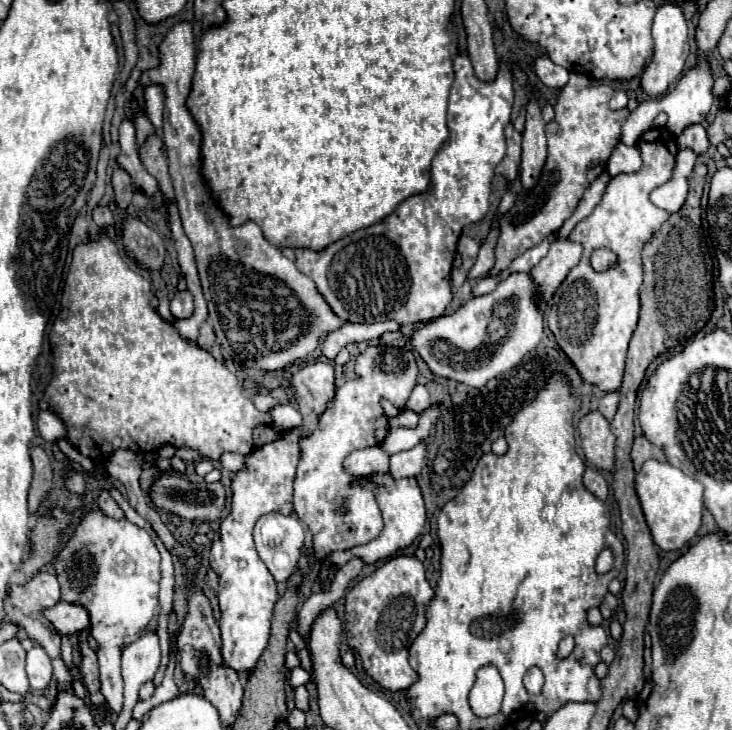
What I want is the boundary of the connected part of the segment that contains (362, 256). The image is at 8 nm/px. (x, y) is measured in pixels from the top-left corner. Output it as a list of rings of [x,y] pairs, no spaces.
[[[456,54],[454,58],[454,84],[448,102],[448,130],[450,138],[442,144],[432,160],[432,188],[406,198],[394,214],[378,224],[358,230],[338,242],[330,244],[320,252],[296,250],[296,266],[302,274],[310,276],[320,294],[326,298],[330,308],[346,322],[382,322],[396,320],[398,324],[418,324],[430,322],[444,316],[448,304],[452,302],[450,290],[450,270],[456,254],[456,244],[464,226],[478,222],[488,212],[490,180],[494,168],[506,154],[504,126],[510,122],[514,90],[512,74],[508,62],[500,62],[498,74],[492,82],[480,82],[474,76],[472,62],[466,54]]]

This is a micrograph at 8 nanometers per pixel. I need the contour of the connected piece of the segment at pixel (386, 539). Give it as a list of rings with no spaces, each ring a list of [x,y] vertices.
[[[376,472],[376,474],[370,474],[366,478],[358,478],[358,484],[368,484],[368,482],[376,484],[376,502],[378,502],[382,518],[384,518],[384,532],[380,532],[380,536],[376,540],[372,540],[372,544],[364,544],[364,546],[350,548],[350,550],[330,552],[322,562],[328,562],[334,572],[340,570],[352,558],[360,558],[360,560],[364,560],[364,564],[374,564],[382,558],[394,556],[398,550],[408,548],[422,534],[422,528],[426,524],[424,498],[422,498],[422,490],[420,490],[420,484],[418,484],[416,478],[398,480],[398,486],[396,486],[396,480],[390,474]]]

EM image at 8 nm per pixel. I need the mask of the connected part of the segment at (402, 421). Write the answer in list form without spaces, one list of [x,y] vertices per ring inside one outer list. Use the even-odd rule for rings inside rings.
[[[402,412],[400,416],[388,418],[390,428],[398,428],[398,426],[414,426],[418,422],[418,414],[416,412]]]

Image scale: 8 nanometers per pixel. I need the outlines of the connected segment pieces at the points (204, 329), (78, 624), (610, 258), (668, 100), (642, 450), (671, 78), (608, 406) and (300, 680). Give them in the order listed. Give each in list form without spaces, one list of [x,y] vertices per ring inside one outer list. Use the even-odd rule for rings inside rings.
[[[208,320],[200,326],[198,346],[200,346],[200,348],[204,348],[206,352],[210,352],[218,362],[222,362],[222,364],[224,364],[224,358],[222,358],[220,346],[218,346],[218,342],[216,342],[216,336],[214,336],[214,330],[212,330],[212,324],[210,324]]]
[[[58,602],[42,614],[60,636],[78,636],[88,630],[90,624],[86,610],[80,610],[80,606],[68,606],[68,602]]]
[[[600,248],[600,250],[594,250],[592,252],[592,258],[590,258],[590,264],[596,272],[606,272],[610,268],[616,266],[616,254],[612,250],[606,250],[606,248]]]
[[[702,62],[690,68],[672,92],[660,100],[660,110],[668,114],[666,130],[678,136],[684,128],[700,124],[706,118],[716,98],[712,96],[712,72]]]
[[[640,436],[640,438],[634,440],[634,446],[632,446],[632,460],[634,460],[634,470],[636,470],[636,472],[640,472],[640,468],[642,468],[642,464],[644,464],[646,460],[666,462],[664,452],[662,452],[660,448],[652,446],[644,436]]]
[[[666,2],[662,8],[658,8],[656,16],[654,16],[654,26],[652,26],[652,36],[654,36],[654,56],[650,60],[650,64],[644,68],[642,78],[640,78],[640,88],[648,94],[648,96],[660,96],[664,94],[680,76],[684,62],[690,54],[690,46],[688,46],[688,24],[684,20],[682,8],[674,2]]]
[[[610,392],[610,394],[606,394],[604,398],[600,398],[598,410],[602,412],[602,416],[604,416],[608,422],[612,422],[612,418],[614,418],[614,414],[616,414],[616,410],[618,410],[618,402],[620,402],[618,392]]]
[[[298,666],[296,670],[292,670],[290,672],[290,676],[288,676],[288,686],[292,688],[292,690],[296,690],[300,684],[306,684],[308,682],[308,674]]]

